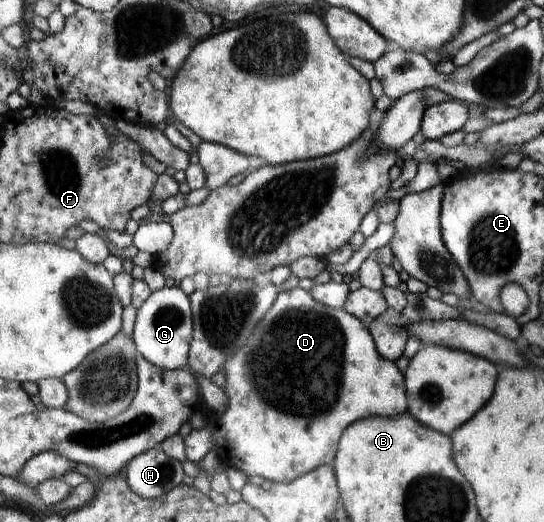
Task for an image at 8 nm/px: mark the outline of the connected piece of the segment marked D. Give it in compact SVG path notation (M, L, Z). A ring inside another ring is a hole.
M300 286L287 291L280 291L269 308L269 311L260 319L253 328L245 345L239 353L235 353L231 359L227 358L222 367L225 371L225 389L227 395L227 407L223 413L205 413L208 421L204 428L195 429L184 437L186 456L189 461L198 464L209 452L216 451L221 461L228 467L234 467L246 473L247 476L259 476L269 481L284 484L313 471L322 465L327 465L335 459L338 441L341 434L351 423L368 417L379 416L390 418L408 411L408 401L404 384L404 374L397 368L396 362L385 359L376 348L373 336L367 326L354 315L347 313L343 308L337 309L318 302L309 290Z

